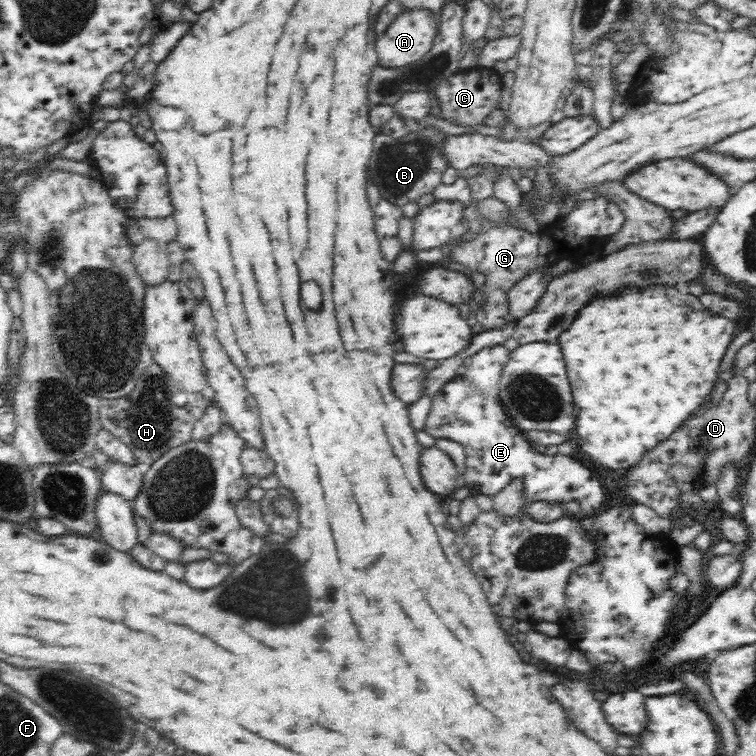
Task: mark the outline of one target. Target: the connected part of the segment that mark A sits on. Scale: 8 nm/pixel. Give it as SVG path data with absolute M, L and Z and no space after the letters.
M424 9L404 10L398 15L397 20L376 40L375 50L379 66L383 68L406 68L410 64L418 64L428 52L431 51L434 40L439 32L438 16Z

